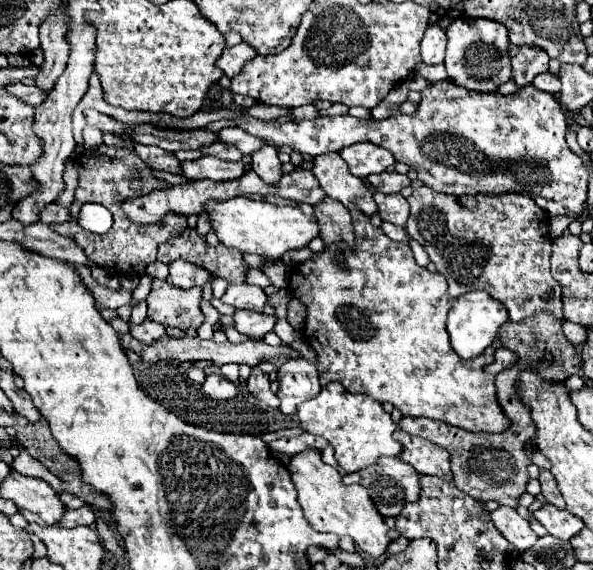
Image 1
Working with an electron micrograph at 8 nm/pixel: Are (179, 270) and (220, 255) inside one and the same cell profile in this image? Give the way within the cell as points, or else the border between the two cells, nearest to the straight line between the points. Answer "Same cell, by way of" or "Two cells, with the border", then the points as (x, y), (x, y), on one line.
Two cells, with the border (169, 265), (176, 259), (189, 261), (194, 263), (194, 265), (207, 269), (213, 277)

